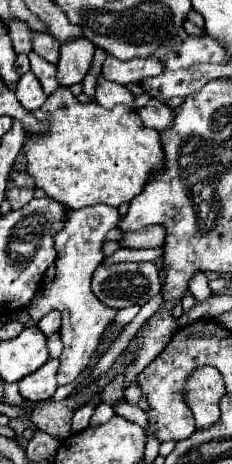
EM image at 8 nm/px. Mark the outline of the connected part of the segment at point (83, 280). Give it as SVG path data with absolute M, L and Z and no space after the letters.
M89 206L89 208L79 208L71 210L67 216L65 228L59 232L59 238L55 238L55 248L57 248L57 276L53 282L45 284L39 290L39 296L31 300L31 304L26 307L31 316L31 324L37 324L43 316L51 310L59 310L63 314L63 354L61 354L61 366L57 372L57 382L59 386L73 382L81 370L87 368L91 354L95 352L101 334L109 322L113 322L115 314L119 310L107 308L101 304L93 290L91 290L91 278L95 268L103 262L103 252L101 244L105 240L105 234L115 228L119 222L119 212L113 206Z

